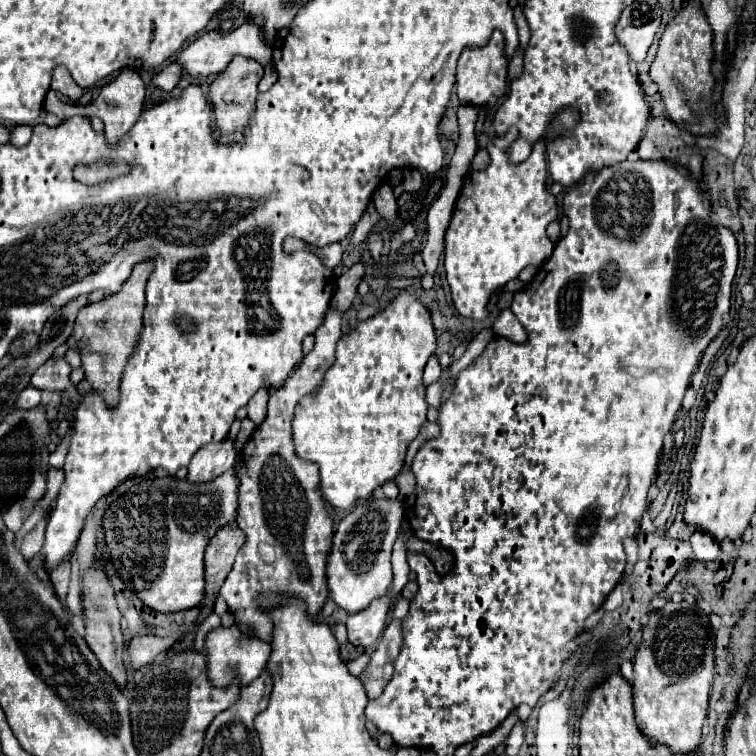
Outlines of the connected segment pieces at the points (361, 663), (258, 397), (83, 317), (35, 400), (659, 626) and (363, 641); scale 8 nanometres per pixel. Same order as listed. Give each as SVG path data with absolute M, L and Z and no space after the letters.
M361 654L359 658L355 658L355 660L347 662L347 670L349 670L353 676L359 676L359 674L365 670L367 662L369 662L369 656L367 656L367 654Z
M261 386L255 396L247 404L247 416L259 426L261 420L267 416L267 400L269 400L269 388Z
M141 262L133 268L131 278L125 282L123 290L105 298L103 302L89 304L79 312L79 320L75 322L75 332L67 340L67 344L75 350L83 352L83 370L91 388L99 392L105 404L119 402L119 380L123 368L137 344L139 330L143 328L143 306L145 306L145 284L153 270L151 262Z
M29 386L29 388L25 388L25 390L19 394L19 400L17 400L17 406L19 406L19 408L29 410L29 408L35 408L35 406L39 406L39 404L41 404L41 390Z
M699 610L675 612L665 616L663 612L651 612L649 624L643 630L641 646L633 662L635 684L633 684L633 702L639 730L649 738L651 744L663 744L671 754L693 754L701 744L701 728L707 716L707 702L711 692L711 682L715 676L715 648L713 634L709 628L707 616Z
M381 596L375 604L369 604L363 612L347 618L347 638L353 646L371 646L385 628L385 620L391 610L393 596Z

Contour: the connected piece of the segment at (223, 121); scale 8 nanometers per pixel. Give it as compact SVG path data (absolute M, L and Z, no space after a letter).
M235 56L229 66L213 80L211 90L209 90L209 98L213 104L213 112L215 112L215 120L217 120L217 128L221 130L223 136L233 134L233 132L243 132L249 116L255 110L255 98L257 98L257 84L263 78L263 66L259 62L255 62L253 58L245 58L245 56Z

